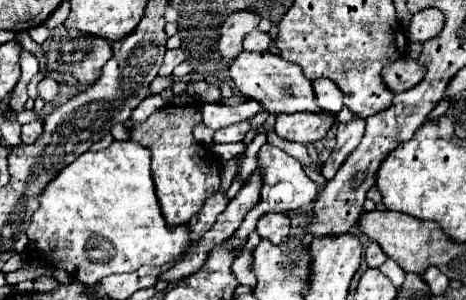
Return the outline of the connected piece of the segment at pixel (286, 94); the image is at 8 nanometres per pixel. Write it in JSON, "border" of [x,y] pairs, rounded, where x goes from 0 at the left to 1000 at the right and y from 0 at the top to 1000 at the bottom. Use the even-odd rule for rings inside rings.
{"border":[[[519,170],[511,183],[511,203],[502,203],[502,217],[494,223],[494,250],[511,303],[528,330],[562,343],[562,357],[579,377],[644,377],[644,370],[687,377],[691,370],[678,343],[665,263],[648,250],[639,217],[618,217],[618,203],[605,203],[605,190],[592,190],[579,170],[567,177]]]}

